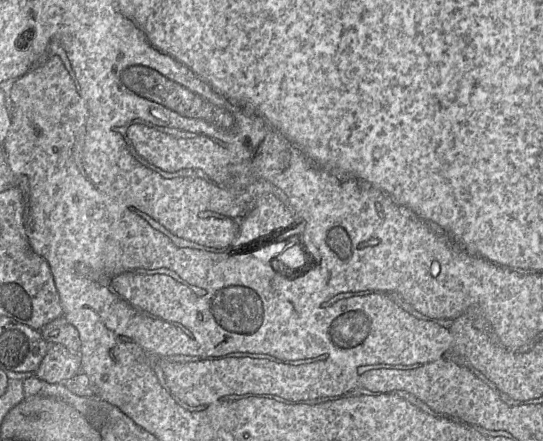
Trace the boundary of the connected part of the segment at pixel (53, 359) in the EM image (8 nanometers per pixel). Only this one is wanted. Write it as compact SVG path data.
M49 343L46 355L34 375L48 383L62 383L81 372L78 355L67 350L63 345Z

